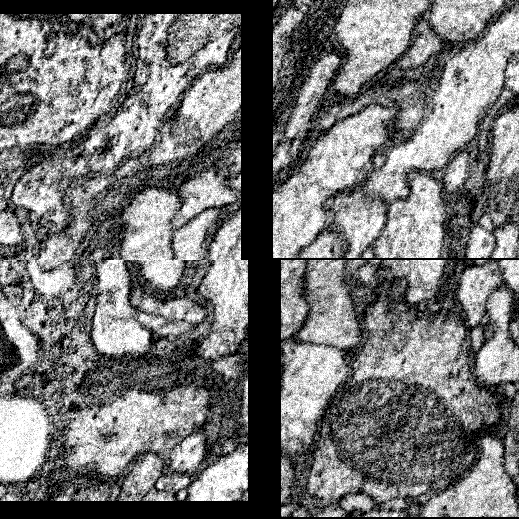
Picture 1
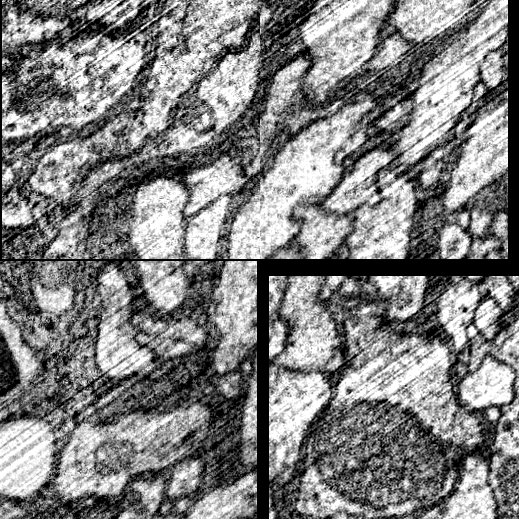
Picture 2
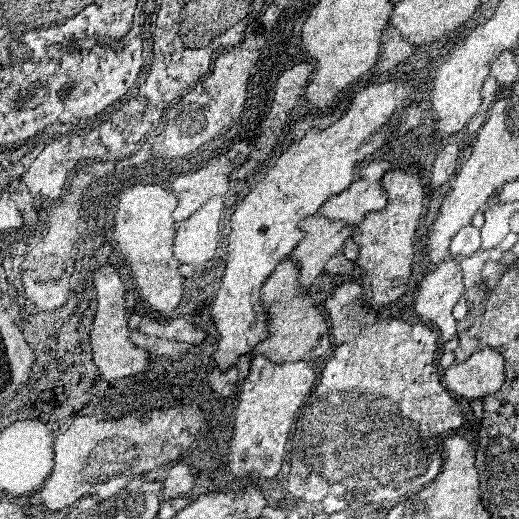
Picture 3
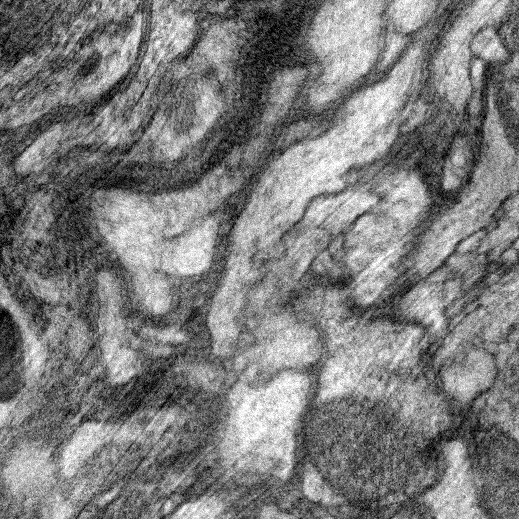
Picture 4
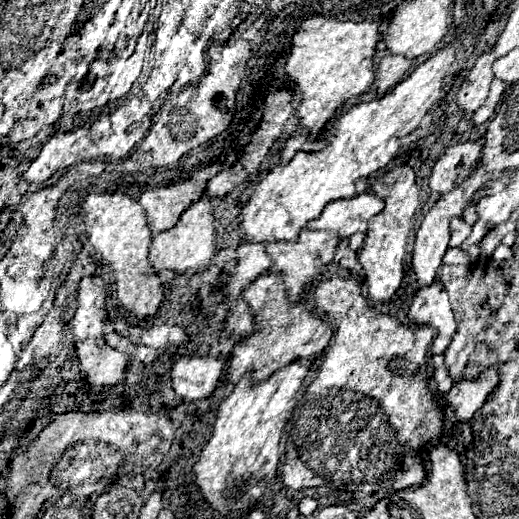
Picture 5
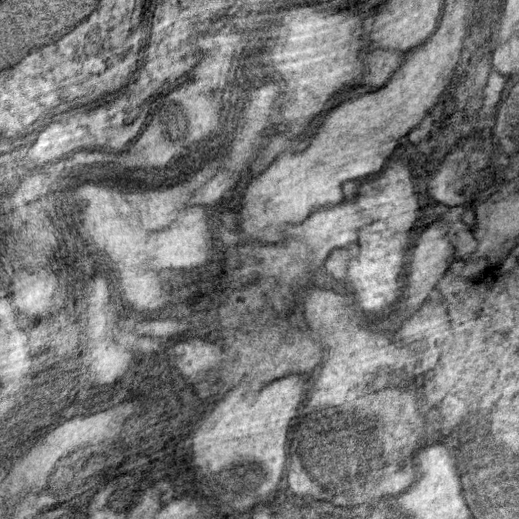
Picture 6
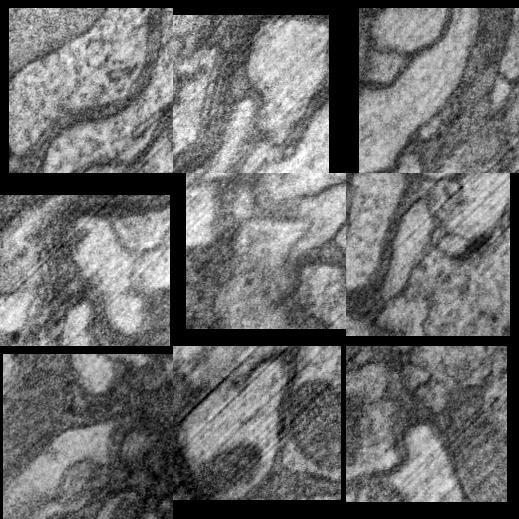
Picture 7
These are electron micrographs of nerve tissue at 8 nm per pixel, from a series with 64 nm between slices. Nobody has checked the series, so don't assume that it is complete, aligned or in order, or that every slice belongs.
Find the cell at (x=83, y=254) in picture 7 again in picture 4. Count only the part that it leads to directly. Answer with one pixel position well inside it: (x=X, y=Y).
(x=130, y=229)

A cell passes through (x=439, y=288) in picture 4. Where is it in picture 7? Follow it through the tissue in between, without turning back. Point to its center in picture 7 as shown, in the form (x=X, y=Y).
(x=402, y=318)

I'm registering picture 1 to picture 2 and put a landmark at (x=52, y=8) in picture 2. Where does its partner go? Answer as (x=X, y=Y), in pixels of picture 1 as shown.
(x=31, y=23)

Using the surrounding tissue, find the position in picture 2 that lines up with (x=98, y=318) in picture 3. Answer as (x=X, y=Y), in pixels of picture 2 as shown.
(x=95, y=319)

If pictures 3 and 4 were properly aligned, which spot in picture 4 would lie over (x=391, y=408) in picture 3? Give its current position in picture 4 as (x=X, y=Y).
(x=394, y=410)

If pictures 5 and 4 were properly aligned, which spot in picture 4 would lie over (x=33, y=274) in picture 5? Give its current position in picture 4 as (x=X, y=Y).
(x=40, y=260)

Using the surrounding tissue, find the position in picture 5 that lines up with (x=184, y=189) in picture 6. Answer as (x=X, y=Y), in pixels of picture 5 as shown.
(x=185, y=188)

